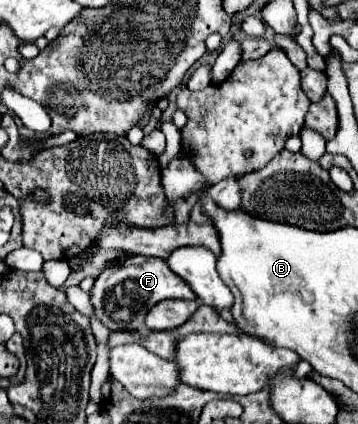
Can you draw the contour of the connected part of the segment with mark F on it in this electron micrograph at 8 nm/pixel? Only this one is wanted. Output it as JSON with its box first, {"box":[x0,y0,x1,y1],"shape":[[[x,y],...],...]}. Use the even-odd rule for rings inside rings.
{"box":[91,256,195,330],"shape":[[[131,256],[117,266],[107,268],[95,280],[95,286],[91,290],[95,314],[109,330],[141,330],[145,326],[149,308],[167,298],[195,300],[195,294],[191,294],[191,288],[187,286],[187,282],[183,282],[183,278],[169,270],[167,260],[151,256]]]}

